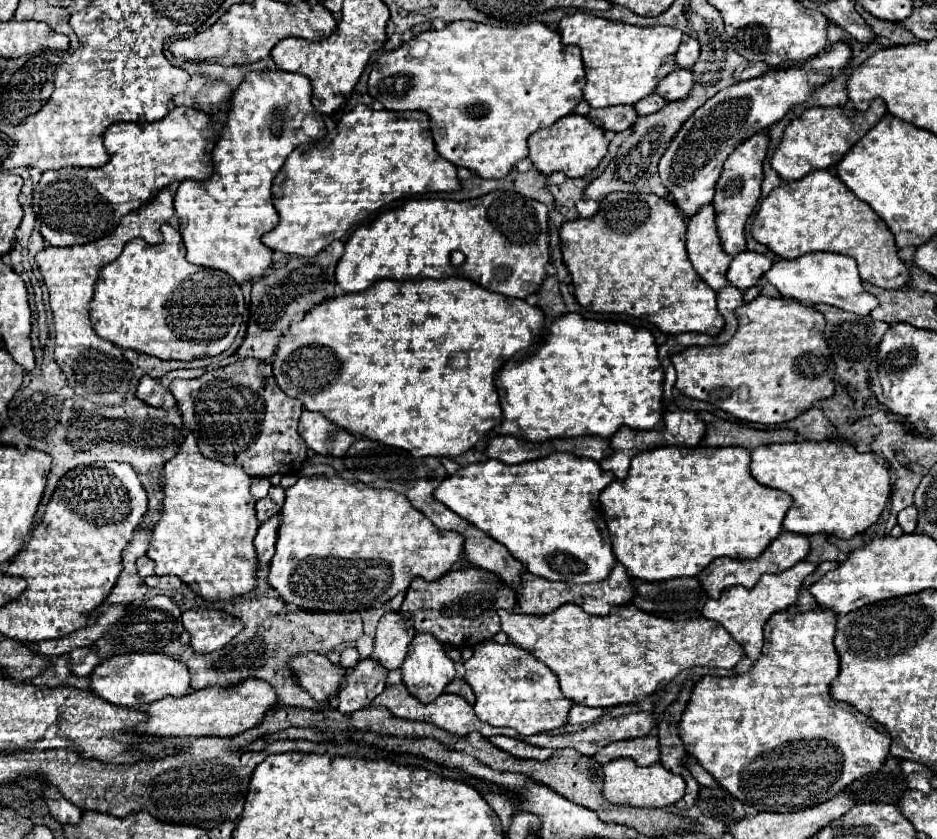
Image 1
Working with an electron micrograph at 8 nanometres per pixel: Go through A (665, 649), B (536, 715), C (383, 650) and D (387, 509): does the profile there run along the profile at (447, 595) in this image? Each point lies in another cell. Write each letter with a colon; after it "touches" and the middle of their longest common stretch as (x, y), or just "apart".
A: touches (499, 615)
B: touches (482, 641)
C: touches (409, 618)
D: touches (444, 574)

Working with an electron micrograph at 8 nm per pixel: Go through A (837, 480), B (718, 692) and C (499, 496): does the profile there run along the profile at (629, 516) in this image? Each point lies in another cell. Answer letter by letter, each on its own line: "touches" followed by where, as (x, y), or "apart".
A: touches (771, 488)
B: apart
C: touches (601, 492)

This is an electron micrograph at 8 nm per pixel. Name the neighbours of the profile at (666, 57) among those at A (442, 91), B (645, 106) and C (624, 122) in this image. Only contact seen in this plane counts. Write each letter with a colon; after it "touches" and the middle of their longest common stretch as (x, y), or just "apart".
A: touches (581, 58)
B: touches (643, 97)
C: touches (612, 106)

